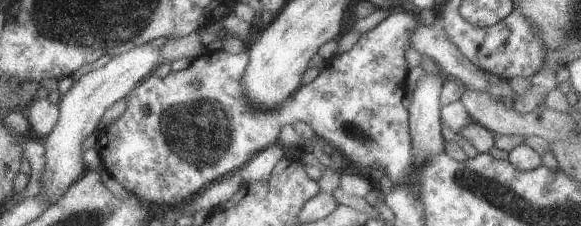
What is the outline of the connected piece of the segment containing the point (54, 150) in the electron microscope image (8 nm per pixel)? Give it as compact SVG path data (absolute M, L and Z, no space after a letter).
M145 44L127 53L115 56L104 67L88 72L60 98L60 121L54 132L48 136L46 145L46 171L42 177L42 195L52 197L52 205L62 201L72 185L80 181L88 172L84 162L84 140L96 132L104 113L120 99L127 99L132 90L165 63L160 48Z

